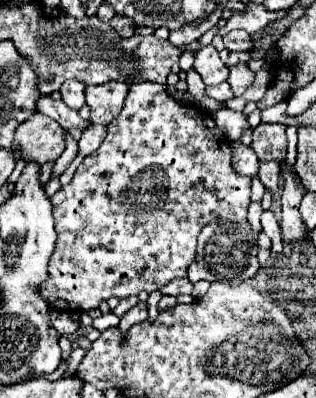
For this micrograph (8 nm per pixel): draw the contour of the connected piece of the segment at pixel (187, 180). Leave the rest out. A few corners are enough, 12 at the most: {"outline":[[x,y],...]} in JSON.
{"outline":[[167,86],[51,196],[43,298],[93,310],[185,278],[251,178]]}

